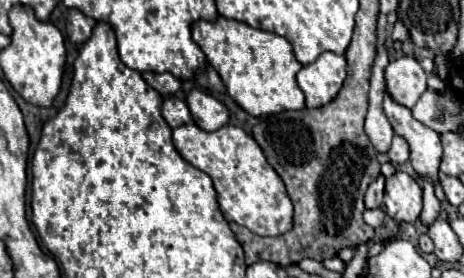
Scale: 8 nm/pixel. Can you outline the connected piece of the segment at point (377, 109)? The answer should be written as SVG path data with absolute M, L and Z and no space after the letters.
M378 16L378 26L376 26L376 58L372 64L372 76L370 76L370 106L366 114L366 134L374 146L376 152L388 152L394 130L382 110L382 96L384 96L384 68L388 66L388 52L386 52L386 16Z

